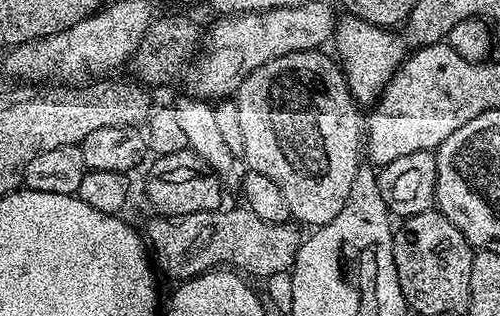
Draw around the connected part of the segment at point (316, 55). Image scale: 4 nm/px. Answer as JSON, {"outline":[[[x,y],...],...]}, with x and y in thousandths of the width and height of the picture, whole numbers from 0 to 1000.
{"outline":[[[644,158],[596,161],[578,168],[570,180],[542,187],[530,206],[506,218],[506,231],[498,231],[498,244],[490,244],[490,256],[466,304],[470,377],[478,386],[478,440],[486,449],[486,503],[494,513],[492,538],[522,547],[522,560],[538,560],[538,573],[550,576],[554,598],[562,598],[562,614],[570,620],[570,636],[578,646],[582,693],[600,709],[624,706],[620,715],[630,725],[648,718],[658,699],[666,699],[666,687],[674,687],[674,674],[682,674],[682,661],[690,661],[690,636],[698,636],[698,598],[706,598],[706,560],[714,560],[714,535],[722,525],[718,478],[722,491],[722,443],[730,427],[722,364],[718,377],[720,342],[702,304],[702,285],[694,275],[694,256],[686,244],[676,196],[660,171],[656,171],[658,177],[646,171]]]}

